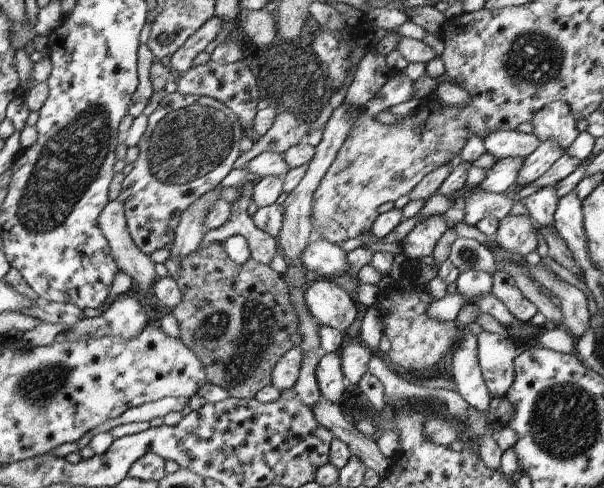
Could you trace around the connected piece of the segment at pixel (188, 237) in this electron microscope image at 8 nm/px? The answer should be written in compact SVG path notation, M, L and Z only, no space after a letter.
M216 189L211 193L203 196L203 200L198 199L193 206L189 207L182 216L179 228L175 232L170 250L170 257L184 257L195 251L206 230L202 224L202 220L206 210L220 198L219 192L221 189Z

